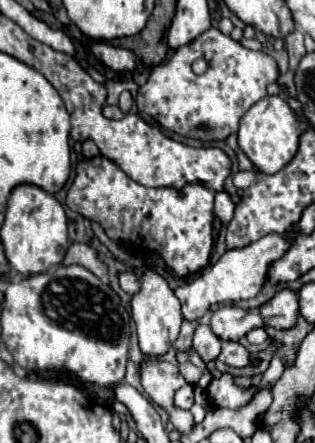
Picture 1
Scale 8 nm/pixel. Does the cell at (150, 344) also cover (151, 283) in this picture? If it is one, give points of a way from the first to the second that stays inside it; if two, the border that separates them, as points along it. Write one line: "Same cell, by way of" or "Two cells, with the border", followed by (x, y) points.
Same cell, by way of (142, 322)

